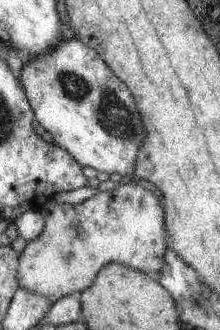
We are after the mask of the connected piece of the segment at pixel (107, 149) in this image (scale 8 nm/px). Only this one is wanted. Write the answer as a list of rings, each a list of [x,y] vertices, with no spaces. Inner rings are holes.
[[[63,40],[51,51],[46,51],[23,63],[19,79],[22,88],[25,88],[26,96],[29,96],[35,120],[51,134],[53,143],[65,148],[79,165],[90,166],[97,172],[108,174],[116,172],[121,177],[133,173],[137,158],[136,150],[144,138],[142,120],[134,108],[134,100],[130,98],[128,88],[116,76],[112,76],[110,68],[100,60],[95,50],[86,48],[78,40],[66,40],[66,42]]]

